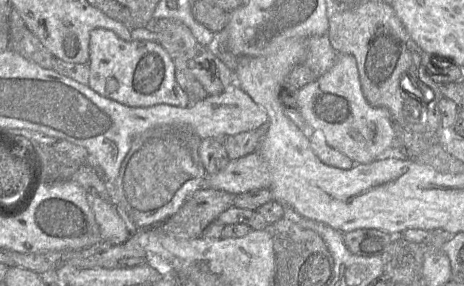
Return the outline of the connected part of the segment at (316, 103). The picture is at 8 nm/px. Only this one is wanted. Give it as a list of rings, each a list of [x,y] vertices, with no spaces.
[[[337,54],[333,66],[297,91],[297,109],[306,125],[320,131],[326,143],[356,164],[370,163],[391,152],[394,122],[385,107],[371,106],[363,95],[354,56]]]

